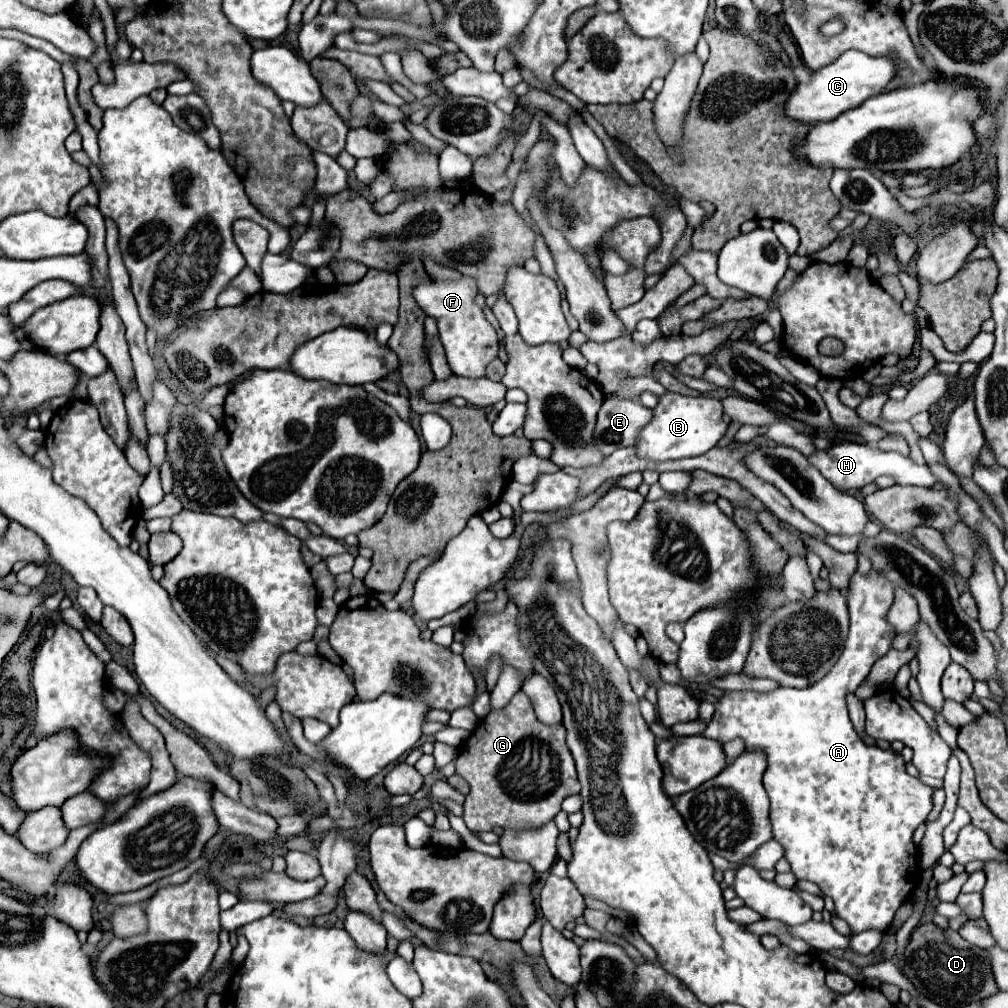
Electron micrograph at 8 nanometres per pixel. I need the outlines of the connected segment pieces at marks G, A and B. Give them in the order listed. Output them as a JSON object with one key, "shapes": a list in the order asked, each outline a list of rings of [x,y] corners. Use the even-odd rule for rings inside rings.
{"shapes":[[[[519,690],[511,702],[497,712],[491,712],[483,724],[479,724],[471,738],[463,744],[459,758],[455,760],[455,774],[467,780],[471,786],[463,804],[463,820],[471,832],[499,828],[537,828],[555,818],[561,810],[561,800],[579,794],[579,780],[575,772],[575,760],[565,744],[565,728],[549,728],[535,718],[529,698]]],[[[871,568],[869,574],[855,572],[849,588],[845,590],[851,616],[849,636],[839,662],[829,670],[829,674],[801,690],[727,690],[717,698],[715,714],[703,732],[705,738],[721,744],[741,738],[745,742],[745,750],[759,750],[765,754],[767,770],[763,784],[771,798],[769,816],[773,824],[773,838],[785,848],[791,872],[797,878],[815,882],[821,892],[835,902],[835,914],[843,918],[855,934],[865,930],[887,930],[897,908],[915,888],[921,872],[915,856],[917,846],[911,842],[911,836],[917,826],[927,820],[933,792],[929,786],[905,772],[905,762],[899,754],[861,742],[847,714],[847,694],[853,694],[867,678],[873,662],[891,650],[895,628],[887,622],[887,612],[893,604],[893,592],[895,584],[883,572],[875,568]]],[[[667,392],[659,398],[659,404],[653,408],[653,420],[641,430],[637,440],[637,454],[653,460],[679,460],[689,456],[701,456],[709,452],[725,434],[727,422],[723,420],[723,404],[717,398],[709,396],[681,396]]]]}

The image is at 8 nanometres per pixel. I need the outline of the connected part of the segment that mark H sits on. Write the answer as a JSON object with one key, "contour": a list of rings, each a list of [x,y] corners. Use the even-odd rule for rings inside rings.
{"contour":[[[863,442],[833,444],[827,452],[817,450],[813,456],[809,456],[809,462],[817,470],[821,470],[821,474],[837,490],[859,490],[861,486],[873,482],[879,476],[891,476],[891,478],[895,478],[897,484],[915,484],[915,486],[935,486],[939,482],[927,466],[919,466],[911,458],[907,458],[899,452],[883,452],[875,444],[863,444]]]}

